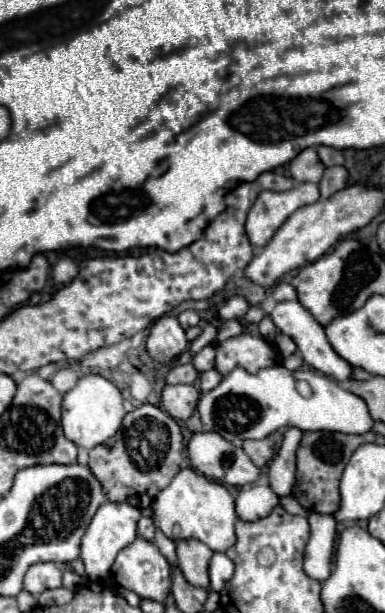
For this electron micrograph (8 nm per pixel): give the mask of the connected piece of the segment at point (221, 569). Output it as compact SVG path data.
M216 552L210 560L210 590L220 592L224 584L232 578L232 574L234 574L234 562L226 554Z

